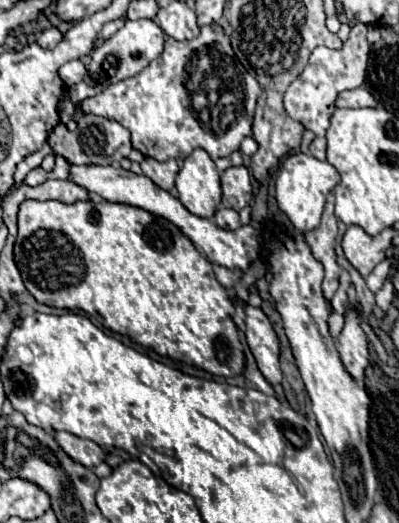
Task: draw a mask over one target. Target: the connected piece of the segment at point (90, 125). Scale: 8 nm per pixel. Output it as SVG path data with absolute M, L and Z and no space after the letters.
M92 113L80 117L78 127L74 131L68 131L66 125L56 125L48 137L48 143L68 163L76 163L76 165L110 165L112 161L128 157L132 151L130 131L126 127L122 127L118 121L98 117Z

